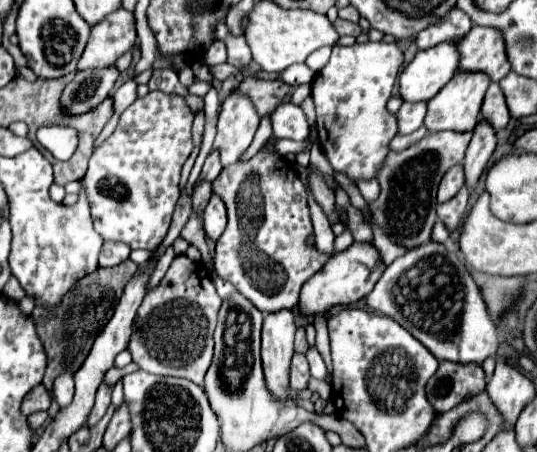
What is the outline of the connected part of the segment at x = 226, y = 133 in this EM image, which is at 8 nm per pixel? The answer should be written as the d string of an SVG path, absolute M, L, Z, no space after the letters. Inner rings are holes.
M230 95L218 117L218 133L214 139L214 151L220 153L222 167L234 165L250 147L260 117L252 105L252 101L244 95Z

